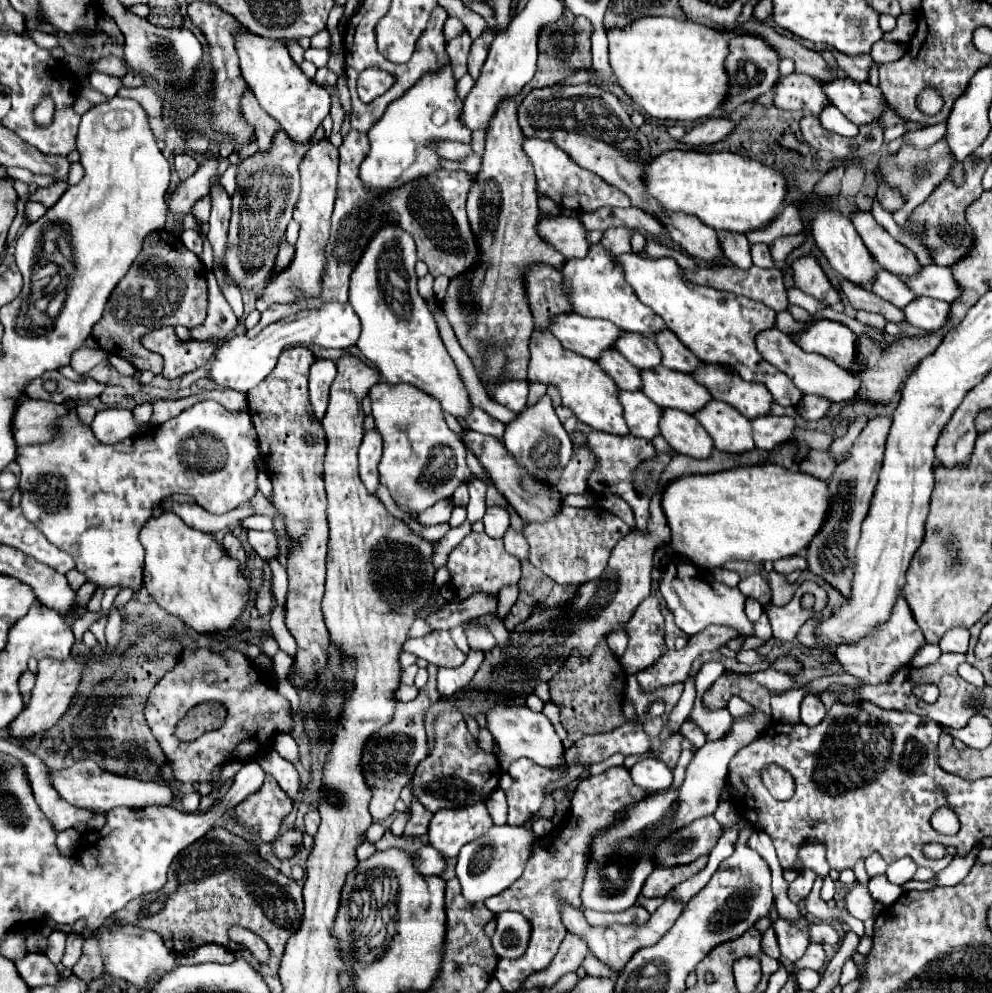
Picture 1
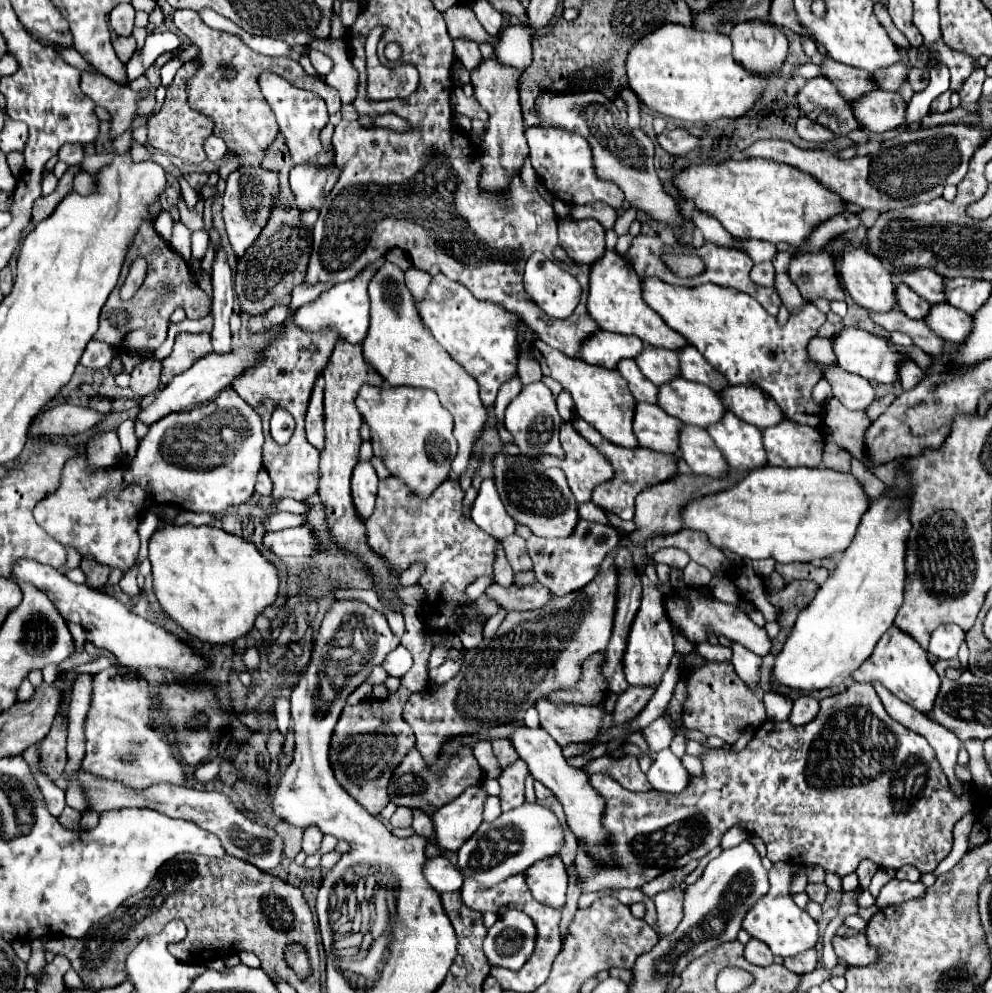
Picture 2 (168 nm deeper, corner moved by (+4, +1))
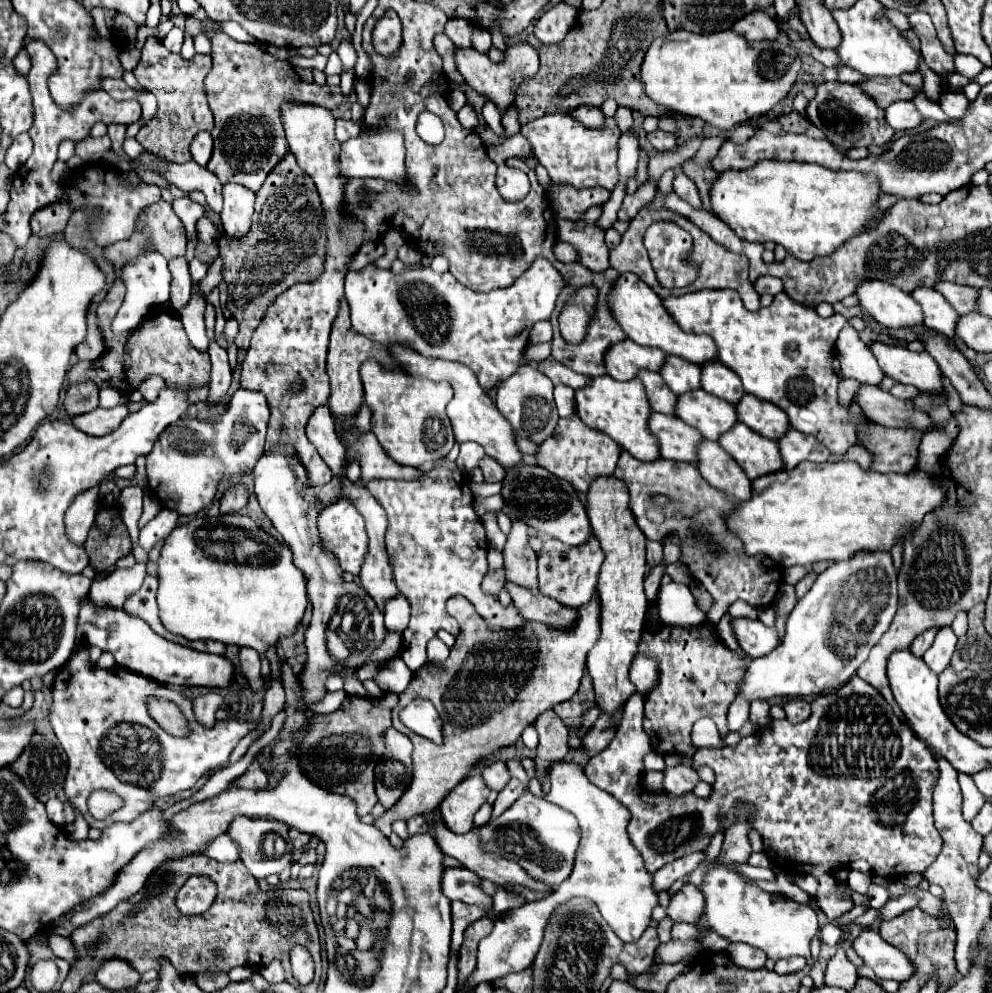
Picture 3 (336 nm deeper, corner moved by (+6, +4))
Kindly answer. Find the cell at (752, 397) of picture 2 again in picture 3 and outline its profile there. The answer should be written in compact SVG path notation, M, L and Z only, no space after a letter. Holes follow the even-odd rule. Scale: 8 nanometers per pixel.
M744 394L742 400L736 404L738 420L744 422L754 432L778 440L788 430L788 416L776 404L770 404L766 400L758 400L752 394Z

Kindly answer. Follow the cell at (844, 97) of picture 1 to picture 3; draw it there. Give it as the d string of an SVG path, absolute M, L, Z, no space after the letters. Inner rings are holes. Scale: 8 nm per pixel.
M896 100L884 112L886 112L888 124L894 130L910 130L910 128L916 128L924 120L910 100Z

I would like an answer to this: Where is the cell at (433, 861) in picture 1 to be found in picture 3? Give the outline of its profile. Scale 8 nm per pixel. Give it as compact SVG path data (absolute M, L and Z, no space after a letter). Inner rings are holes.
M444 868L442 892L450 900L462 900L466 904L484 904L492 912L492 898L480 892L480 878L468 868Z

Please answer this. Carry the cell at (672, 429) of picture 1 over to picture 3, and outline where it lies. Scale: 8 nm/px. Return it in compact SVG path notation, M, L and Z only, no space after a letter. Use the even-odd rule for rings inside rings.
M704 438L700 440L696 468L700 470L704 480L720 488L726 496L734 498L736 502L748 500L750 478L742 472L742 468L732 460L732 456L728 456L728 452L718 442Z

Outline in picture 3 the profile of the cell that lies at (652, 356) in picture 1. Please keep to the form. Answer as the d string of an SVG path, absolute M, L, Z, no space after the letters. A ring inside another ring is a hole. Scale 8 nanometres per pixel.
M666 356L658 374L674 394L684 394L688 390L700 388L700 366L678 356Z

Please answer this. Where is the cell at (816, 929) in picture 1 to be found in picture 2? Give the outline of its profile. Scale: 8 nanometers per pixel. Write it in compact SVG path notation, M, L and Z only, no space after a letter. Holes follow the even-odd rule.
M856 933L852 937L834 937L832 945L836 949L836 955L846 959L852 967L878 963L878 951L868 943L864 933Z

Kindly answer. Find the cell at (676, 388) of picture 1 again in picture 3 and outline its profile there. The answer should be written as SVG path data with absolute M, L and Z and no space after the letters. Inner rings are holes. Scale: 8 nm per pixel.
M702 388L678 396L676 416L694 426L704 438L718 440L718 436L736 424L734 404L720 400Z

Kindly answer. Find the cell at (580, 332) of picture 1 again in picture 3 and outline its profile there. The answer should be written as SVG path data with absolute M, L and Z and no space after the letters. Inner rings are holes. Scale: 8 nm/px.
M622 340L612 344L604 354L606 372L616 380L632 380L640 368L658 370L664 362L664 352L660 348L638 346L632 340Z

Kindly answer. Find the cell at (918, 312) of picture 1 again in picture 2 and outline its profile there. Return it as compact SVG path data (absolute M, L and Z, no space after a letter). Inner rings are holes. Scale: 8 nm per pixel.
M950 303L932 305L930 315L924 321L936 335L952 343L962 343L962 339L970 335L970 327L974 327L972 315L952 307Z

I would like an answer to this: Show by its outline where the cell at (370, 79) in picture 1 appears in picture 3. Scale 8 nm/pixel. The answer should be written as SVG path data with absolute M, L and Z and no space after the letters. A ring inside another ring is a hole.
M388 10L376 24L374 28L374 50L384 56L390 58L392 54L398 54L400 44L402 42L402 24L400 18L396 16L396 12Z

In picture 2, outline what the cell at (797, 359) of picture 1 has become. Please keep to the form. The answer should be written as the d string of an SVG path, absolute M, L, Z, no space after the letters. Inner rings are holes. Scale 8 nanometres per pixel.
M818 365L818 367L822 369L824 377L830 379L834 397L846 409L864 411L876 399L876 393L874 393L874 387L870 385L870 381L862 379L860 375L852 375L848 371L842 371L842 367L838 367L838 365L832 365L826 369L822 365Z

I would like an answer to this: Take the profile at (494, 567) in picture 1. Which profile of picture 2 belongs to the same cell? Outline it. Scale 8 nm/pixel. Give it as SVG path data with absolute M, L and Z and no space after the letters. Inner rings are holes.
M386 477L380 481L376 509L366 521L368 545L374 553L386 557L394 573L406 571L414 563L424 563L424 573L418 585L424 589L424 627L426 633L446 631L456 633L466 649L476 647L482 641L482 625L476 623L476 611L466 599L466 587L480 575L492 575L496 539L486 535L472 519L462 515L464 491L459 481L446 481L434 489L428 499L420 499L398 477ZM432 607L442 617L432 617Z

